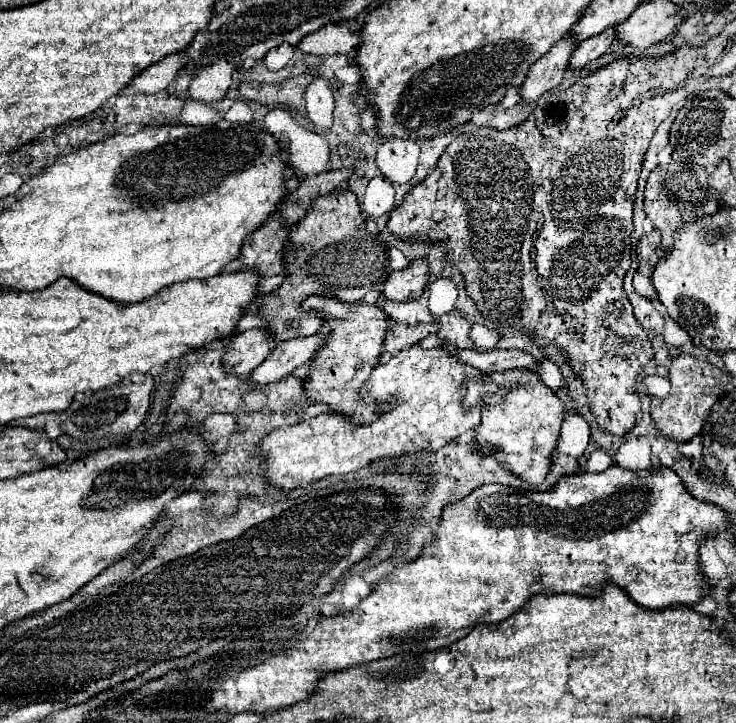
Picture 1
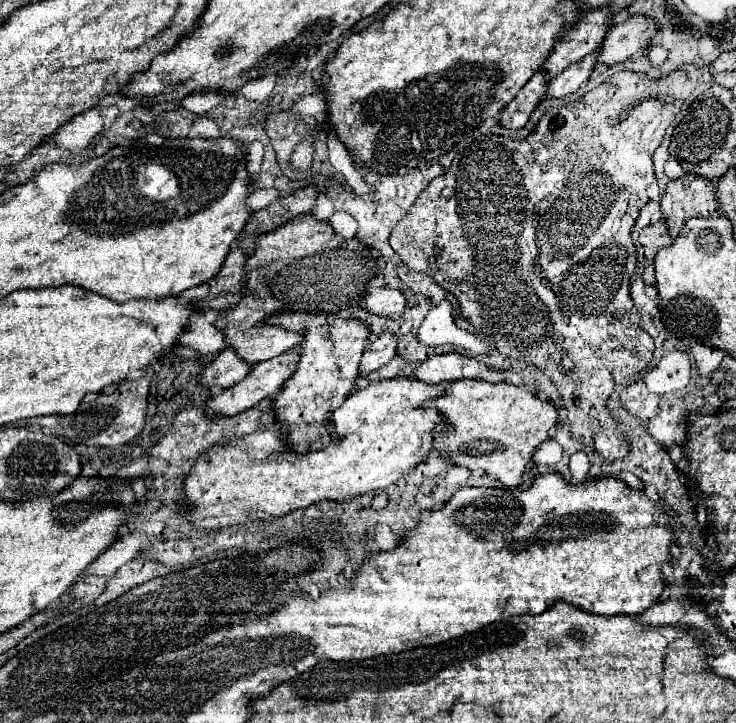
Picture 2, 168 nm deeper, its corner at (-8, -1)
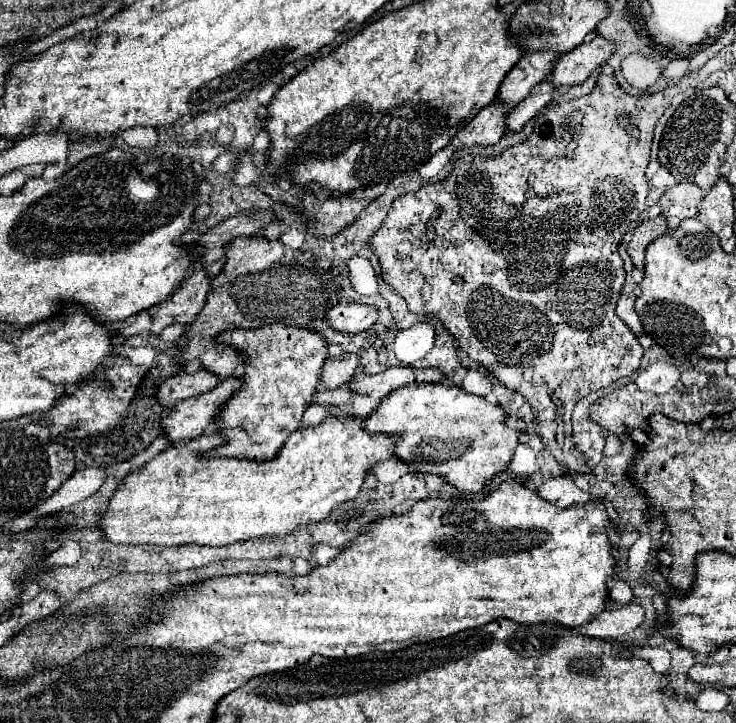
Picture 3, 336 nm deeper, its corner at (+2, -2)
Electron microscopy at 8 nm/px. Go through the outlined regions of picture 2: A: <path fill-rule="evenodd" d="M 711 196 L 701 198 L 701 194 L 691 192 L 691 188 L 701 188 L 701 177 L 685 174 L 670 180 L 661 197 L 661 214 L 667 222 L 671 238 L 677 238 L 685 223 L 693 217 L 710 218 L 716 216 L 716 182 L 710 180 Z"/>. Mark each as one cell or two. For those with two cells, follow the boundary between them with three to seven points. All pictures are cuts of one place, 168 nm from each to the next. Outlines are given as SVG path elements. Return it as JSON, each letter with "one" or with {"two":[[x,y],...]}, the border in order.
{"A":"one"}

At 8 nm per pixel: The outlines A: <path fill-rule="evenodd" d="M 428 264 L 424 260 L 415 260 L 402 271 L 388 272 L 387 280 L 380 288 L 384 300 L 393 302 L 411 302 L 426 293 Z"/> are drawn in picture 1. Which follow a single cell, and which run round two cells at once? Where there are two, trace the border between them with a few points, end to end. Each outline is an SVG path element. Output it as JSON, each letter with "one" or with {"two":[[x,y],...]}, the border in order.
{"A":"one"}

